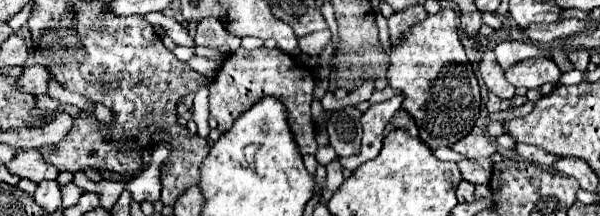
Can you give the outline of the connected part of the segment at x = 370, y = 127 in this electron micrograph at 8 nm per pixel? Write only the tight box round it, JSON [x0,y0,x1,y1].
[338,94,402,170]

